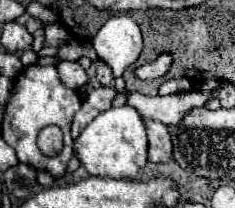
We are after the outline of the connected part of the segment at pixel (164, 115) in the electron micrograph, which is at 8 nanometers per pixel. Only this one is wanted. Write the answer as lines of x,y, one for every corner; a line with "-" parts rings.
123,91
123,95
127,97
125,105
137,109
143,117
157,119
165,125
177,125
181,121
181,117
185,115
185,111
189,111
191,107
201,107
211,97
211,95
203,95
199,91
191,91
183,97
179,97
179,95
145,97
141,93
131,93
131,91

